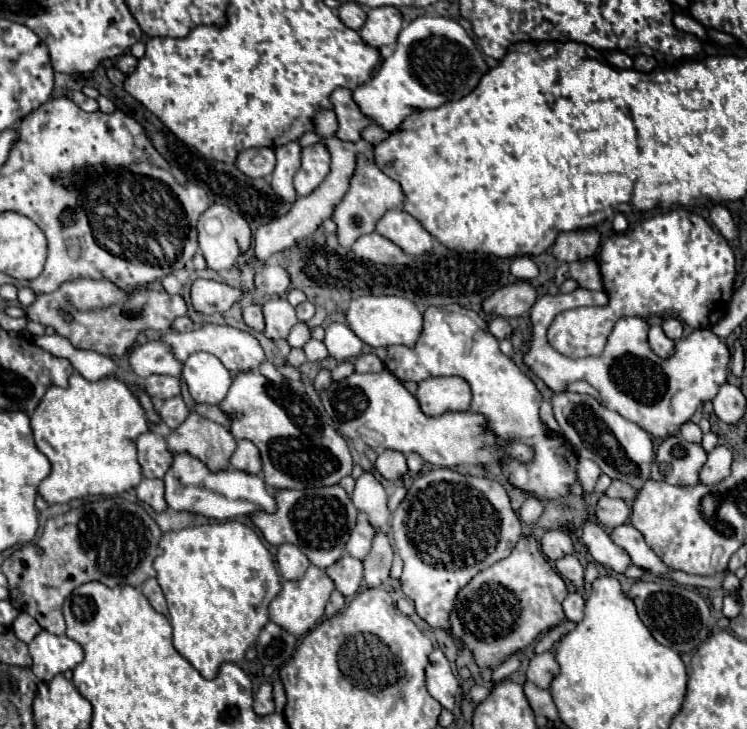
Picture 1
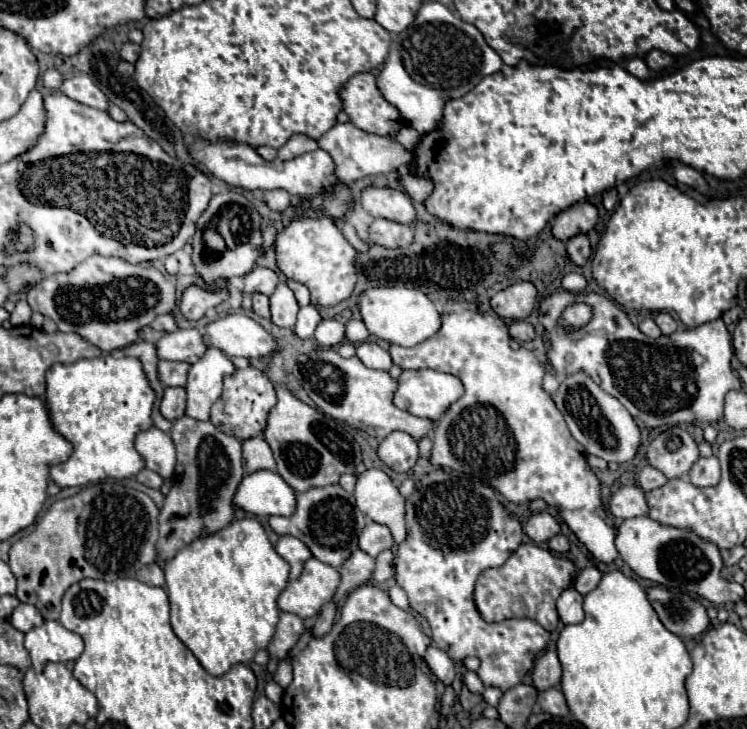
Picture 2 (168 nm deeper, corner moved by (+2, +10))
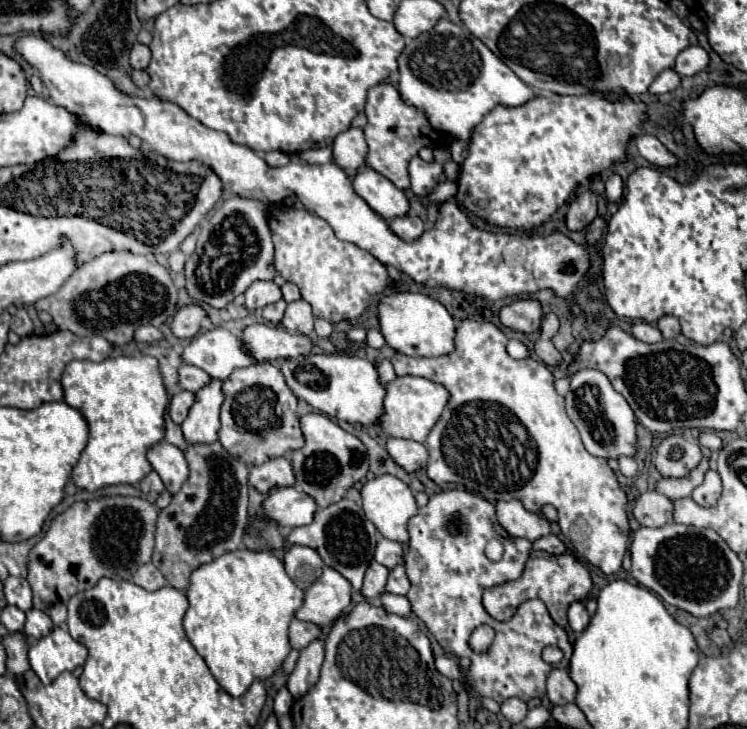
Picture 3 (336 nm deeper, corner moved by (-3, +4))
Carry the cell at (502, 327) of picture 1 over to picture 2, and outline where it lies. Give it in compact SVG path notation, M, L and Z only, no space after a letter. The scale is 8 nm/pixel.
M517 320L517 322L513 322L513 324L509 326L509 334L511 334L511 338L515 338L517 342L529 342L529 340L535 338L535 328L533 328L533 324L529 324L529 322Z

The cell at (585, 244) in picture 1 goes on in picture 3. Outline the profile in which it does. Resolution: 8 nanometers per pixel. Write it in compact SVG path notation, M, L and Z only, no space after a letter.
M584 190L582 194L576 196L576 200L570 204L568 212L566 212L566 226L572 232L580 232L586 230L592 220L598 214L598 200L596 194L592 194L590 190Z

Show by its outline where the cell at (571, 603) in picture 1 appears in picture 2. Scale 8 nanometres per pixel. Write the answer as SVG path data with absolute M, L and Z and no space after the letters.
M567 588L557 600L557 612L563 624L583 622L583 596L575 588Z

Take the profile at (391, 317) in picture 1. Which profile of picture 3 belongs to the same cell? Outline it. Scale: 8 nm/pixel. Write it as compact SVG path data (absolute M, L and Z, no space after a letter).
M394 292L378 304L380 332L386 344L406 356L442 356L454 350L454 320L448 310L426 294Z

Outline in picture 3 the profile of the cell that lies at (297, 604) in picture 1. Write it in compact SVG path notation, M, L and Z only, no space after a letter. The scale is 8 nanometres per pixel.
M324 566L322 576L304 592L304 602L296 612L298 620L316 626L332 624L350 604L350 582L330 566Z

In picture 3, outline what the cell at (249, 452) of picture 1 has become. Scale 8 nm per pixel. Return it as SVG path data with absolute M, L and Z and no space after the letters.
M270 458L260 466L250 468L248 482L260 492L266 494L274 486L292 486L294 474L286 458Z

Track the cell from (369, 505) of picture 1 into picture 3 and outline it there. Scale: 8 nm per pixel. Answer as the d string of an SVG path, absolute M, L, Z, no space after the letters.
M384 474L368 480L362 486L364 512L380 512L374 526L384 538L396 540L400 544L408 542L408 520L418 512L412 490L396 476Z

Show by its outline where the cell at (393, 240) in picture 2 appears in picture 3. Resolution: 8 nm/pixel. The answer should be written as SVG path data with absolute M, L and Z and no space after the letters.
M402 216L402 218L394 218L390 222L390 230L402 238L404 242L414 242L422 236L424 232L424 222L420 218L412 218L412 216Z

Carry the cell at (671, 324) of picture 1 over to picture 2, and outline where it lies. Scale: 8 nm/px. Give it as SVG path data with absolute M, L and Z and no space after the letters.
M659 312L659 314L655 316L655 322L657 322L657 326L661 328L663 334L673 334L673 332L677 330L675 318L673 318L671 314L667 314L667 312Z

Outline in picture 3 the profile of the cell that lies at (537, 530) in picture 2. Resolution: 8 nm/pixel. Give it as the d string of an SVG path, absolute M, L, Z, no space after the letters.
M518 500L498 502L496 514L498 514L498 522L510 536L518 536L518 538L536 542L536 540L552 534L550 522L546 518L540 518L540 514L536 514L536 512L524 510L518 504Z

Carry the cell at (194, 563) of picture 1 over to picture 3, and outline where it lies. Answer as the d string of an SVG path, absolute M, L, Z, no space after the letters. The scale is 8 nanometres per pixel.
M240 548L198 566L190 574L186 598L188 610L182 624L190 644L204 658L216 682L238 698L254 680L272 676L292 650L288 624L304 592L290 580L274 552Z

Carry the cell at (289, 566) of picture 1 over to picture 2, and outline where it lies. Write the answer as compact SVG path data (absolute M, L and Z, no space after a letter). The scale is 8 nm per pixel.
M281 536L275 550L291 566L291 580L297 580L301 576L305 562L313 556L311 550L295 536Z

